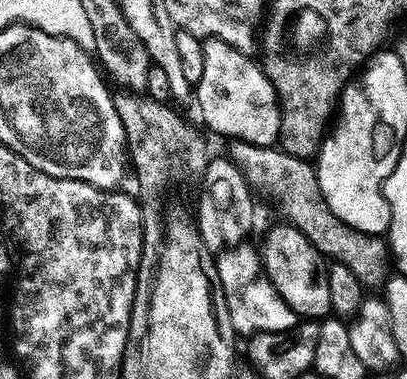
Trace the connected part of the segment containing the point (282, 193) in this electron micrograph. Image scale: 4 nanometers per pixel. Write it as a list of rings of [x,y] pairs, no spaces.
[[[241,139],[231,140],[227,145],[229,146],[228,152],[226,152],[227,158],[236,164],[236,168],[244,175],[244,180],[249,188],[255,194],[257,191],[262,198],[269,199],[288,218],[285,220],[291,226],[299,229],[316,246],[316,250],[325,260],[346,265],[346,269],[350,269],[350,273],[354,273],[354,277],[359,279],[365,288],[372,287],[375,283],[376,286],[383,284],[390,269],[390,248],[387,242],[379,235],[367,235],[350,225],[346,225],[338,217],[334,217],[330,205],[326,205],[320,192],[316,168],[308,159],[300,159],[297,155],[288,155],[283,149],[276,147],[259,147],[258,145],[243,143]]]

